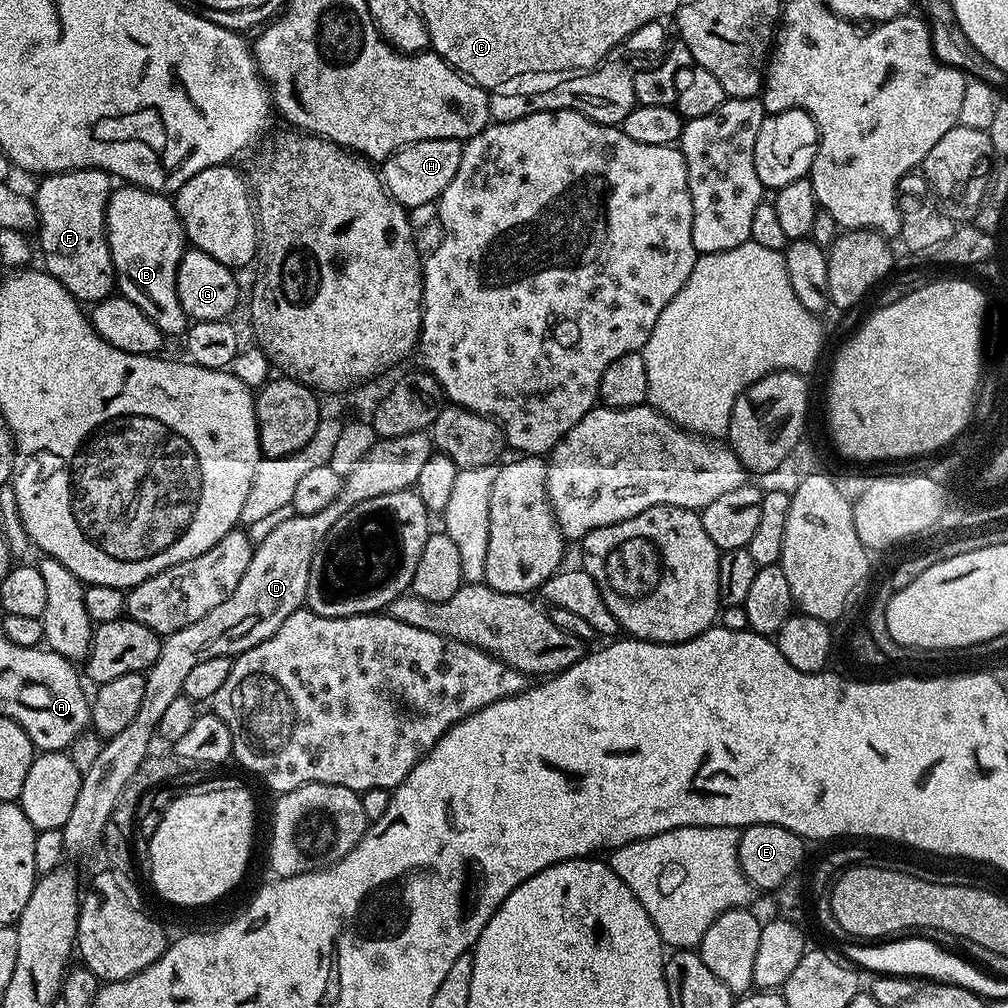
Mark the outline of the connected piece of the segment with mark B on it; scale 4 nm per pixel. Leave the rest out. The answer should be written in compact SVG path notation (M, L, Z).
M120 186L113 191L108 199L108 245L112 261L116 267L116 288L119 295L125 296L138 310L142 310L162 330L165 337L183 337L190 321L182 310L182 302L178 302L178 286L176 285L176 271L186 251L186 237L184 227L176 213L176 205L165 193L151 192L149 188L135 186Z

